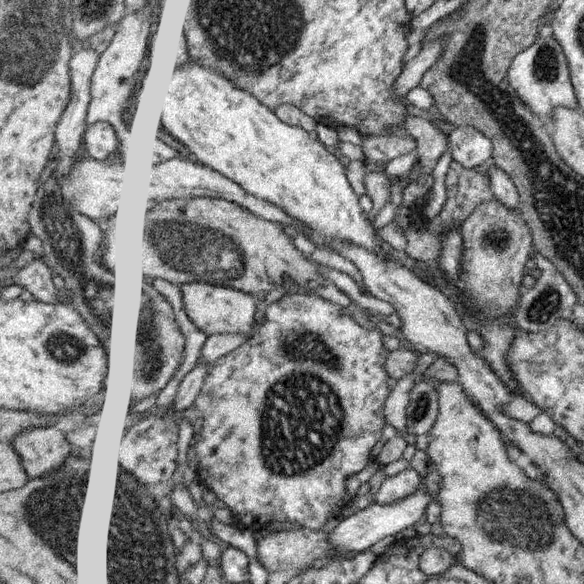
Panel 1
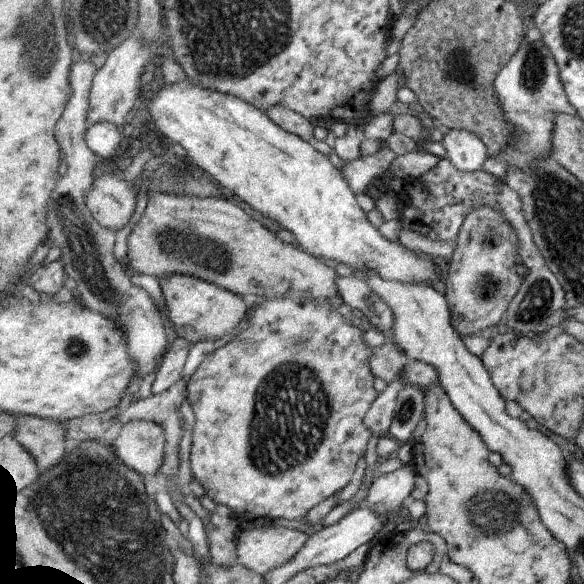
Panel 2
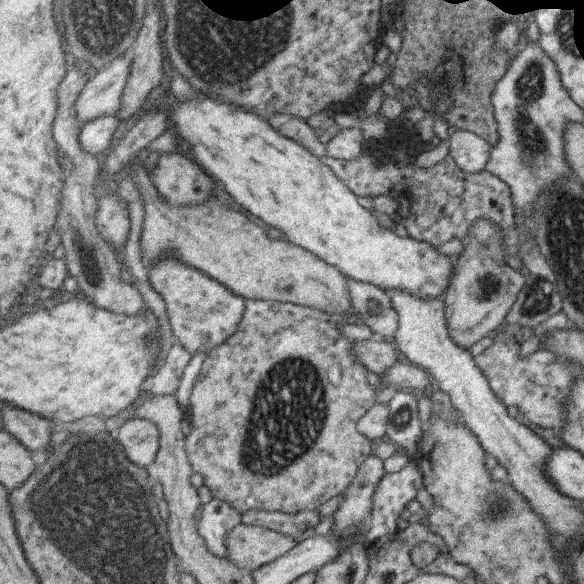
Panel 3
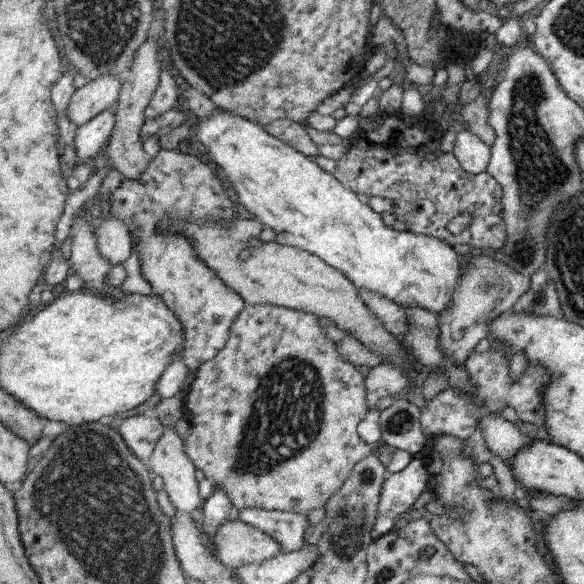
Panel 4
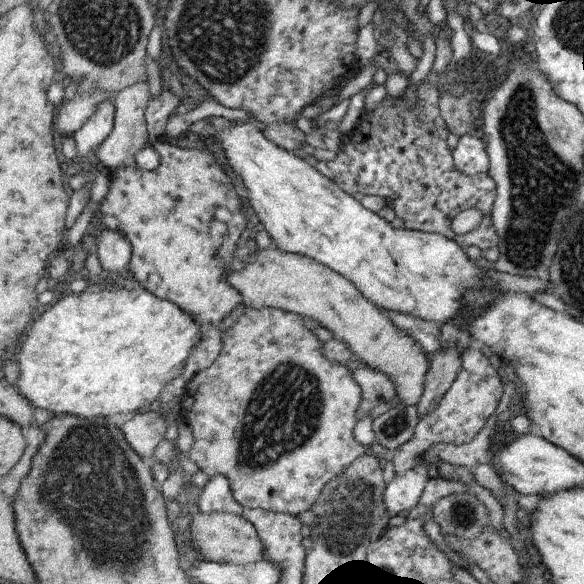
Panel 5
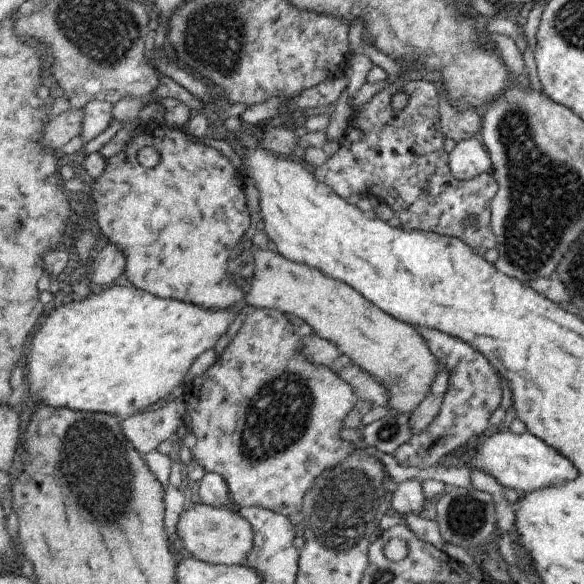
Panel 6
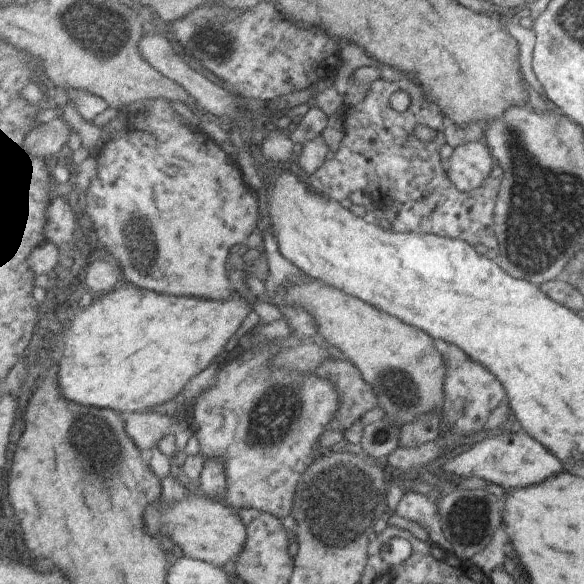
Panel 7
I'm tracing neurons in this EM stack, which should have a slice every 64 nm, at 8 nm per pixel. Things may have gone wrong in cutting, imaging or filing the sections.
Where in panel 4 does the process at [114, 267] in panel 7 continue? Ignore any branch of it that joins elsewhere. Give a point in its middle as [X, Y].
[115, 239]

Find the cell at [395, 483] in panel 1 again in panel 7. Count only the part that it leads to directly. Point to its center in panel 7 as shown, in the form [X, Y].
[417, 507]

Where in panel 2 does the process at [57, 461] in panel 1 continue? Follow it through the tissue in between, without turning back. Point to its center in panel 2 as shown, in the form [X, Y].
[44, 439]

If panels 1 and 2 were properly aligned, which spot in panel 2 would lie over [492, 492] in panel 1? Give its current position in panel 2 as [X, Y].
[474, 490]

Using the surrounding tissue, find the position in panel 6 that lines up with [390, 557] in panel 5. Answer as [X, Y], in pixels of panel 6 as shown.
[390, 557]

